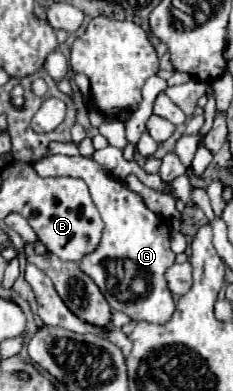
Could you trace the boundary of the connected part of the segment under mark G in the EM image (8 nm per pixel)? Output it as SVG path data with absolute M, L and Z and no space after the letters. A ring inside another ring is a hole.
M48 155L32 163L40 177L68 175L82 179L92 195L96 209L104 221L102 239L96 251L88 253L80 261L80 269L100 287L112 309L126 313L132 321L166 323L174 313L174 299L166 287L164 271L174 263L174 253L168 239L168 223L152 213L144 201L130 191L122 181L108 175L96 161L86 157Z

